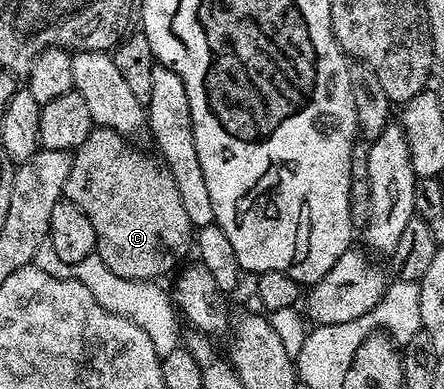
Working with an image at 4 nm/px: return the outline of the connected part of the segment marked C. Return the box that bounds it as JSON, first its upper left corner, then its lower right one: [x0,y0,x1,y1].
[64,126,179,281]

